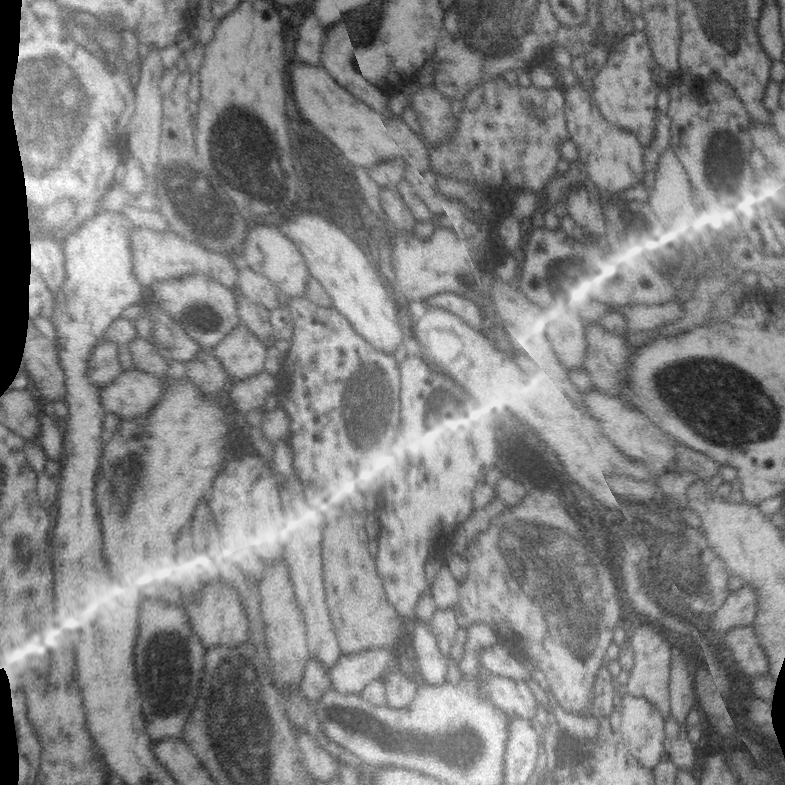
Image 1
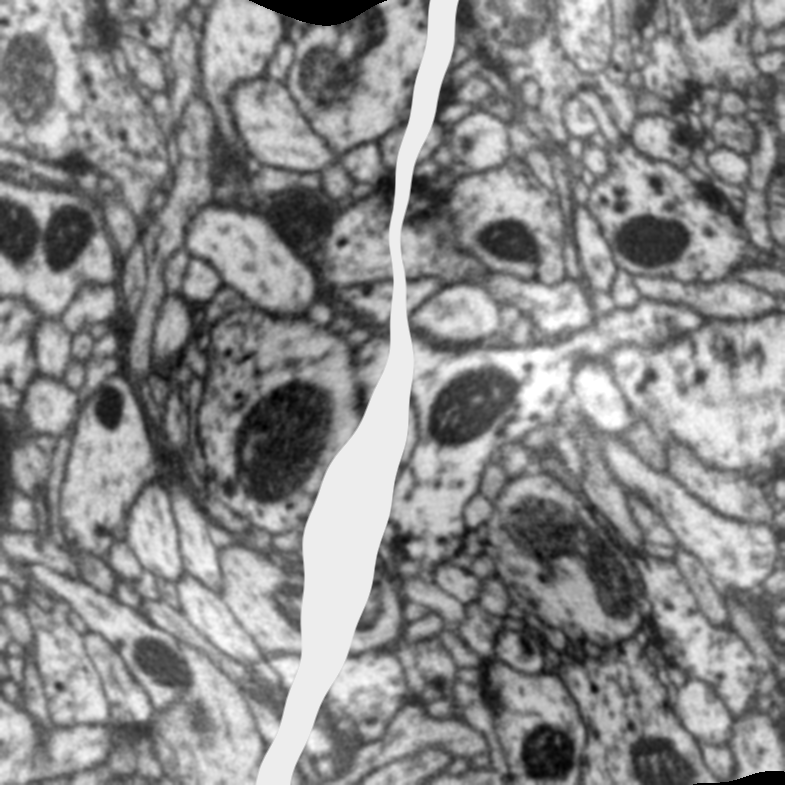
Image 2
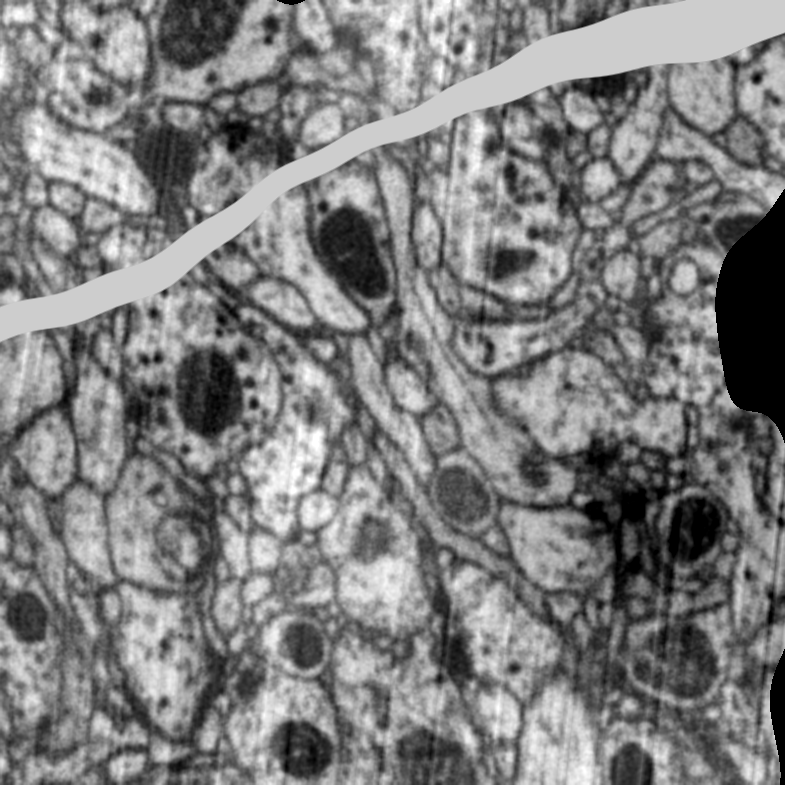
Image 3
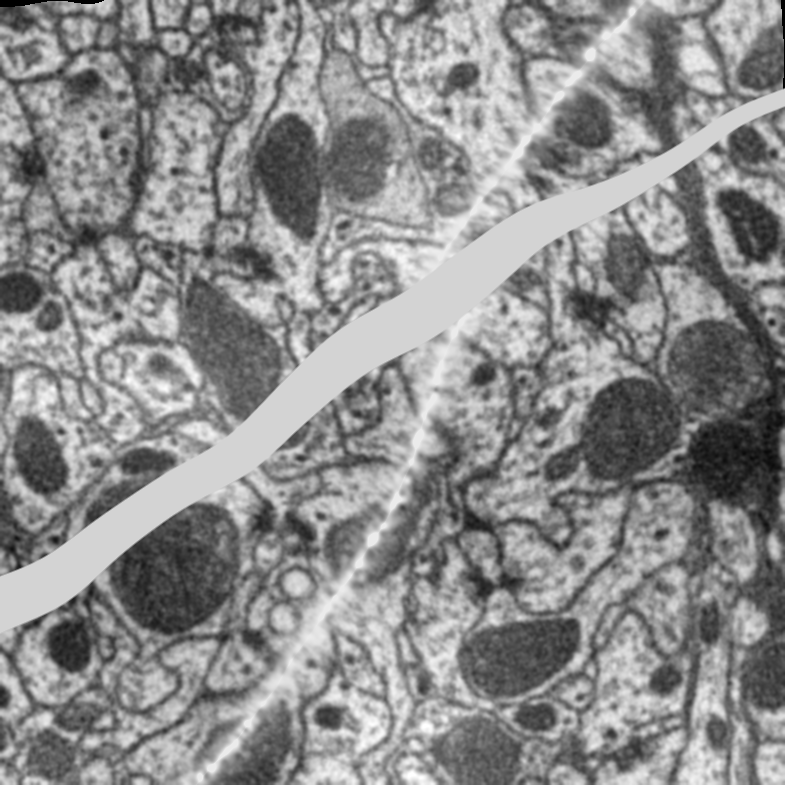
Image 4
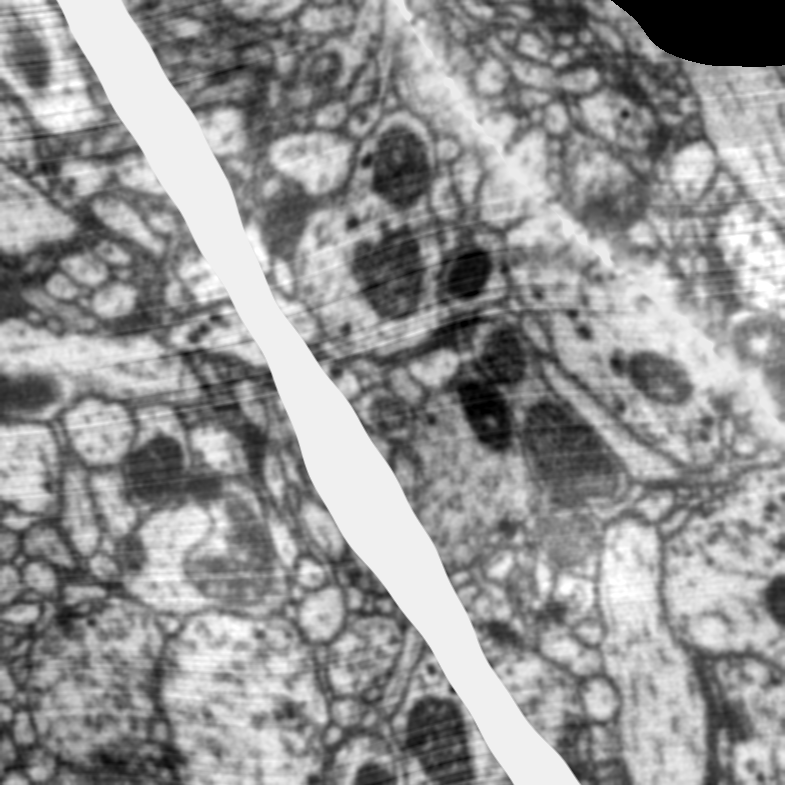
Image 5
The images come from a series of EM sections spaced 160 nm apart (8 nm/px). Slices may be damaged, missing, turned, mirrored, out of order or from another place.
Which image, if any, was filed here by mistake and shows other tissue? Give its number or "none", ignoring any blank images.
4

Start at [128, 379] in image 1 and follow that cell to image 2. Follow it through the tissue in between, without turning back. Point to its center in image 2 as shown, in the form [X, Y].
[53, 409]

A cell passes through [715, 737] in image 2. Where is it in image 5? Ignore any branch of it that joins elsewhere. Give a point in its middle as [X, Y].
[599, 695]

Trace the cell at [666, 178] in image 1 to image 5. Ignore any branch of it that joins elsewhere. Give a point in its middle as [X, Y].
[693, 167]

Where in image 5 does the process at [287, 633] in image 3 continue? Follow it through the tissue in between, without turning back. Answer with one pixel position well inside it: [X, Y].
[346, 713]

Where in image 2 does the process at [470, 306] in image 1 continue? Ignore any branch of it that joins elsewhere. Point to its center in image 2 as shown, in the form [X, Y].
[386, 300]

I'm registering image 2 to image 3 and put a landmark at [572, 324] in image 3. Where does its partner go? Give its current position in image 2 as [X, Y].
[745, 284]

